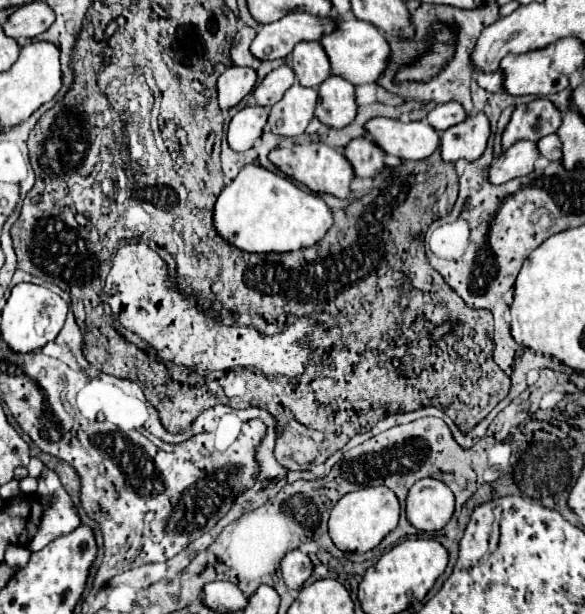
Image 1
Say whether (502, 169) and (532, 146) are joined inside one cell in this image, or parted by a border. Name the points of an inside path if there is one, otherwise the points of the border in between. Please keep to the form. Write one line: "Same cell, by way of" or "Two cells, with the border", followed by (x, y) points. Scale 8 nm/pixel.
Same cell, by way of (508, 165)

